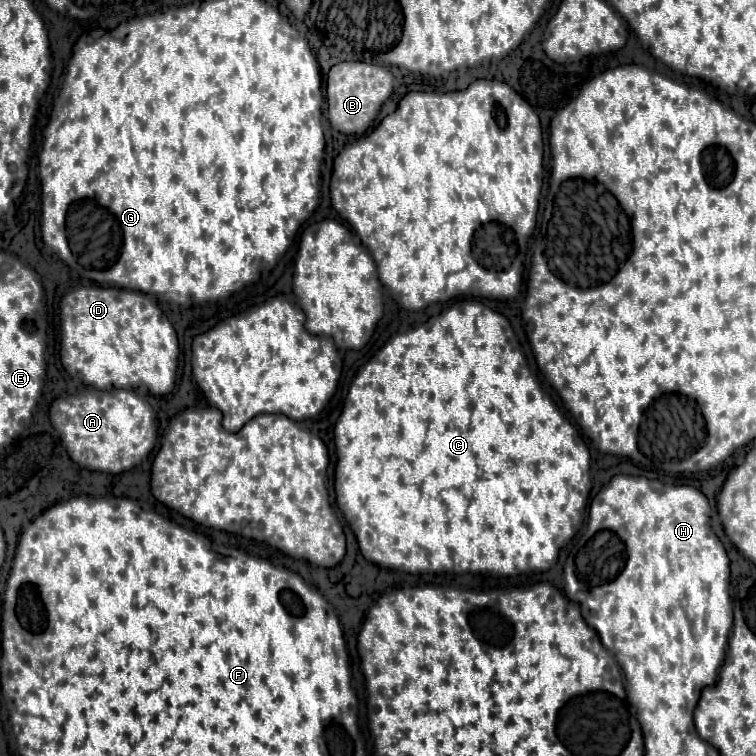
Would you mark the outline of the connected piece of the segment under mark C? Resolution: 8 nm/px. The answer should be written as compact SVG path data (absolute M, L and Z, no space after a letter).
M468 299L468 301L458 301L454 303L452 307L444 309L438 317L434 317L430 321L430 325L420 325L409 329L406 332L399 332L393 335L374 359L370 359L364 367L358 371L358 377L354 379L352 387L348 389L348 395L346 395L346 401L344 401L344 409L336 421L336 427L334 427L334 441L336 441L336 455L338 455L338 461L336 461L336 481L334 481L334 491L336 491L336 505L338 509L344 513L346 521L350 523L354 535L356 535L356 541L358 541L358 547L362 551L362 555L372 561L372 563L378 563L378 565L384 565L384 567L390 567L390 569L400 569L400 571L406 571L406 573L444 573L444 571L450 571L450 573L482 573L482 571L488 571L488 573L494 573L494 575L516 575L516 573L524 573L524 571L546 571L548 567L552 567L558 559L558 551L574 537L574 533L580 529L582 525L582 509L586 505L586 499L590 495L590 453L586 444L583 442L579 433L577 432L561 413L560 409L554 405L553 401L545 394L540 386L535 374L528 369L528 363L524 359L524 353L520 349L520 343L512 331L512 325L510 321L496 313L494 309L486 307L484 303L476 301L476 299Z

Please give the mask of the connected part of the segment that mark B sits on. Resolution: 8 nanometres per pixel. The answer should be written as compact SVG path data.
M342 61L332 65L326 77L326 101L328 101L328 121L340 133L364 133L374 121L382 103L392 93L392 73L386 67L362 63L362 61Z

